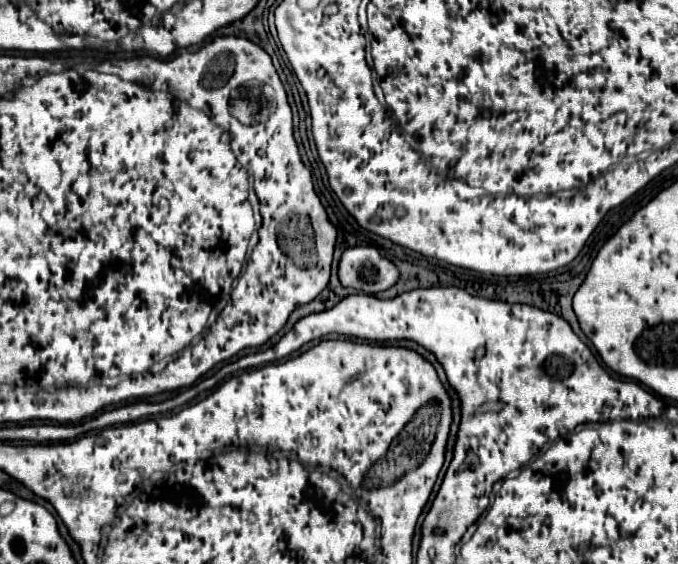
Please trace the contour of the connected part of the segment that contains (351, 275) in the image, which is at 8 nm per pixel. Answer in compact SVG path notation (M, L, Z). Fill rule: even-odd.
M371 246L347 248L339 260L339 280L347 288L377 294L391 288L397 278L397 268Z

